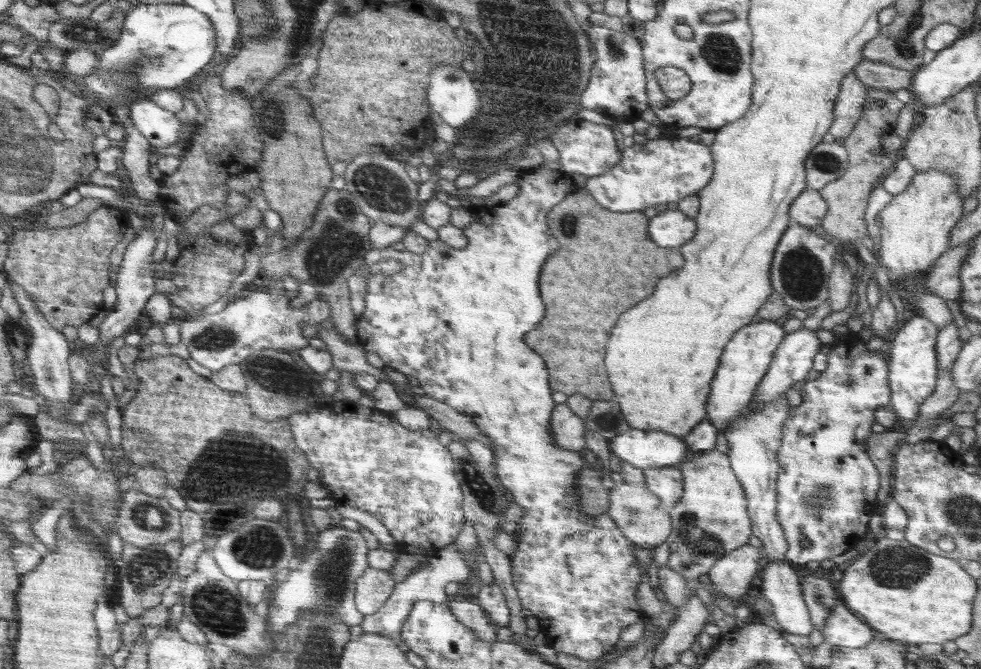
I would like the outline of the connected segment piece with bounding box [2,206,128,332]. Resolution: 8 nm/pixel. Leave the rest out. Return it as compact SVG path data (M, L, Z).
M102 206L94 210L86 221L72 227L9 231L9 251L2 271L11 282L19 284L31 296L52 328L62 332L65 326L82 326L102 310L102 294L110 286L110 252L122 240L128 228L127 213L128 211L116 207Z

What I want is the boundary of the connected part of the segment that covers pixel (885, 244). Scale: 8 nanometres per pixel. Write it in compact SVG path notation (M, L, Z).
M944 171L918 172L908 188L895 194L879 212L882 224L878 260L889 270L891 278L919 281L935 260L948 250L948 237L963 215L963 198L958 192L957 180Z

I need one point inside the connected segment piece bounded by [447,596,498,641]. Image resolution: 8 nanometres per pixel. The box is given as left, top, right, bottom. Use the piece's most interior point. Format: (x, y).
(471, 614)

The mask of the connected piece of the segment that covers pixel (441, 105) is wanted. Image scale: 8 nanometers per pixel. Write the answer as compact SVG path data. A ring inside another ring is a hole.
M439 65L433 68L430 74L430 89L428 89L432 112L436 112L449 127L452 126L456 130L463 128L471 124L480 114L480 100L473 81L462 67Z

